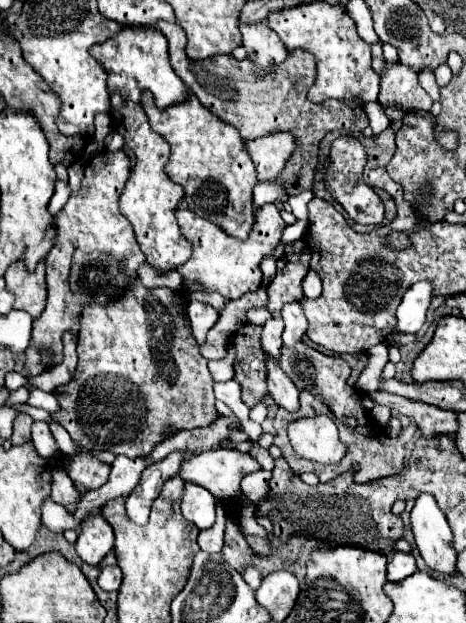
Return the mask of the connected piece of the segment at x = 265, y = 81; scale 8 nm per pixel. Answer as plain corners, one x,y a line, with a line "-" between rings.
156,22
154,28
168,38
170,46
170,64
174,72
194,90
194,96
214,112
222,122
234,126
242,138
254,140
260,136
268,136
274,132
292,132
298,136
298,154
290,158
286,170
278,178
286,178
290,182
290,194
300,194
304,190
312,190
314,182
314,168
318,162
318,144
320,140
334,130
346,132
362,132
368,126
368,116
364,108
350,106
338,100
326,100
322,104
314,104
306,98
310,86
316,78
316,60
314,54
306,50
294,50
288,58
270,70
258,70
248,58
236,60
234,56
214,56
202,62
188,60
186,48
186,34
176,22

